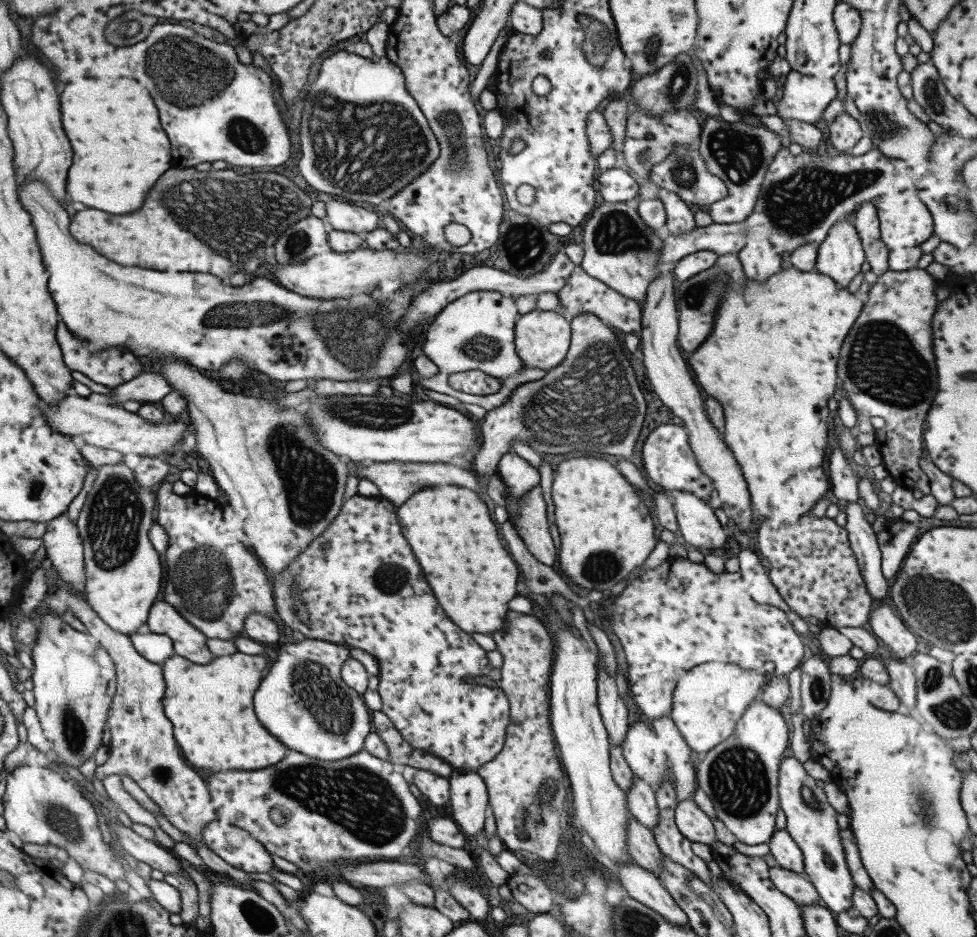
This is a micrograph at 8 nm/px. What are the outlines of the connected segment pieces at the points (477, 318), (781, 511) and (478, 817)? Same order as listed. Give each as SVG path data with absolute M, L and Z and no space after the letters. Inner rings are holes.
M475 290L465 295L462 298L458 298L458 300L454 300L454 302L450 302L442 312L434 317L434 320L428 326L422 352L436 364L439 371L432 378L420 380L420 384L428 390L454 396L454 398L457 398L461 402L461 405L478 404L478 406L482 406L482 408L489 411L502 406L502 403L508 400L513 390L516 390L520 385L542 378L546 374L546 371L541 368L525 366L521 358L517 355L517 350L515 349L515 324L521 317L521 314L518 313L516 302L512 300L512 297L503 296L502 293L491 290ZM464 370L481 370L484 374L499 378L502 381L499 391L494 394L482 396L454 390L450 386L448 379L451 374L456 374Z
M794 266L780 269L772 280L758 282L754 279L748 280L746 277L746 284L736 284L734 281L730 281L729 284L726 296L722 298L718 314L716 314L714 332L710 332L710 338L706 338L698 352L693 352L688 356L687 362L690 368L694 370L694 378L700 384L700 388L708 396L716 398L724 408L724 418L726 418L725 431L723 432L724 443L728 445L733 457L739 464L751 496L751 506L756 508L766 519L789 523L810 512L816 502L832 493L829 476L822 467L827 461L826 452L828 452L828 413L830 411L828 410L828 400L834 396L836 386L840 382L837 375L837 362L842 343L861 310L864 309L864 303L857 300L847 289L839 287L825 274L820 274L817 270L798 270Z
M458 772L450 779L452 819L466 837L476 837L483 831L488 809L488 790L478 772Z

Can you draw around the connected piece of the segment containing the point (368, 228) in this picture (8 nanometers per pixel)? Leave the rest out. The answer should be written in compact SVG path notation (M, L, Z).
M334 200L326 204L325 217L334 230L366 234L379 228L380 209L370 211Z

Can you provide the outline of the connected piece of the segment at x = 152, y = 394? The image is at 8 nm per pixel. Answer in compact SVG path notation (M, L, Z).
M146 370L136 378L115 386L109 396L120 406L128 400L154 402L162 400L173 388L159 372Z

